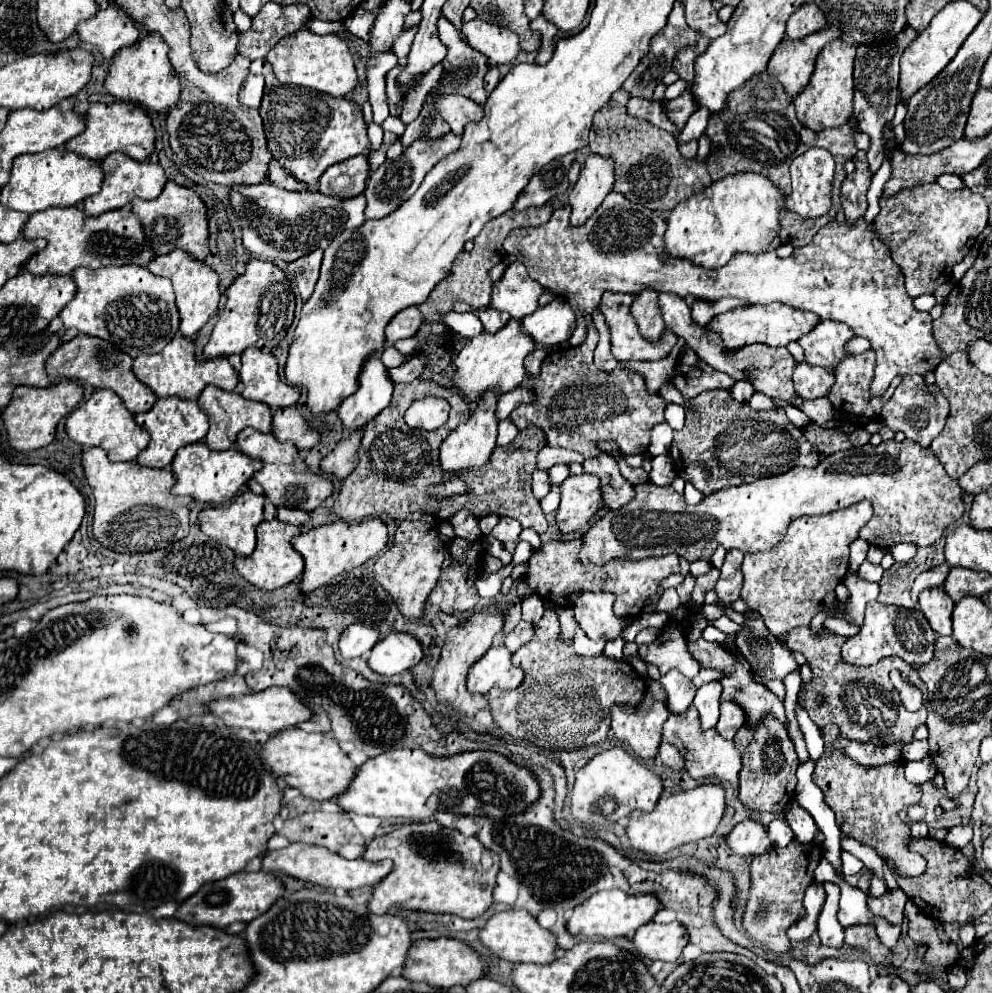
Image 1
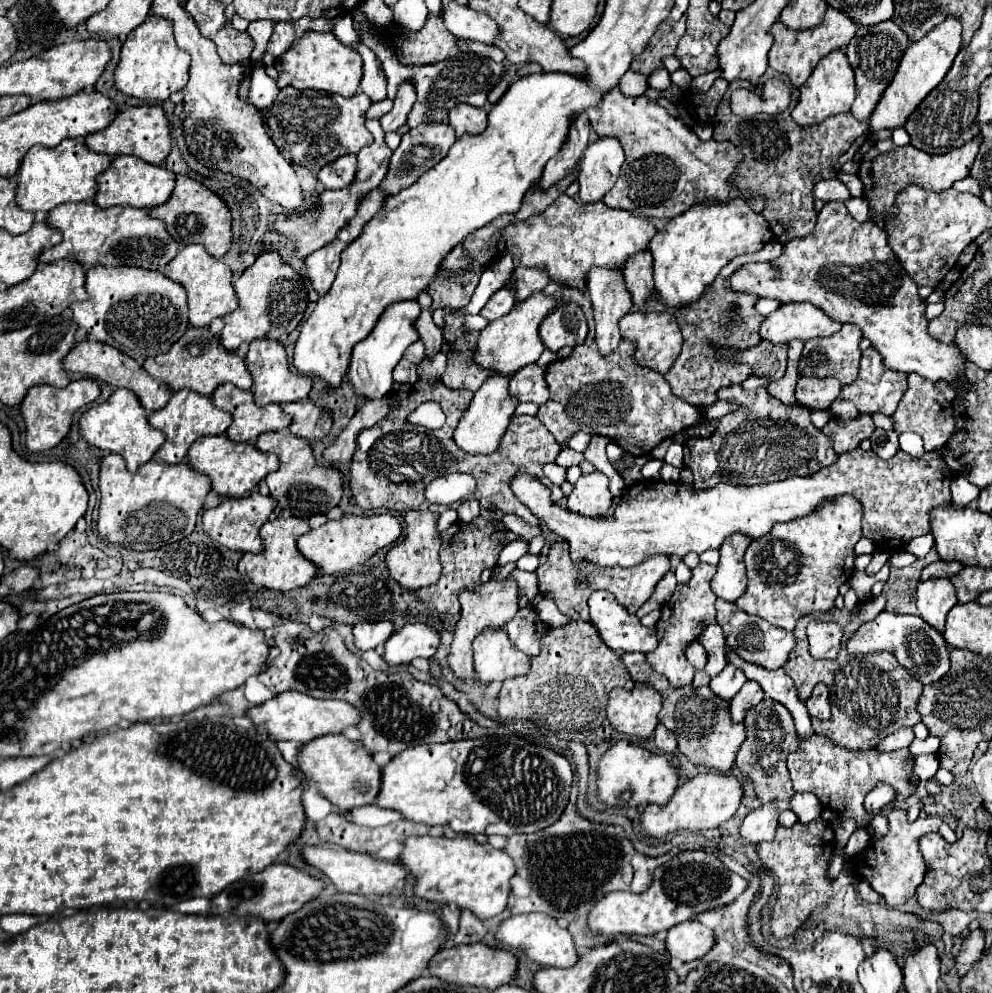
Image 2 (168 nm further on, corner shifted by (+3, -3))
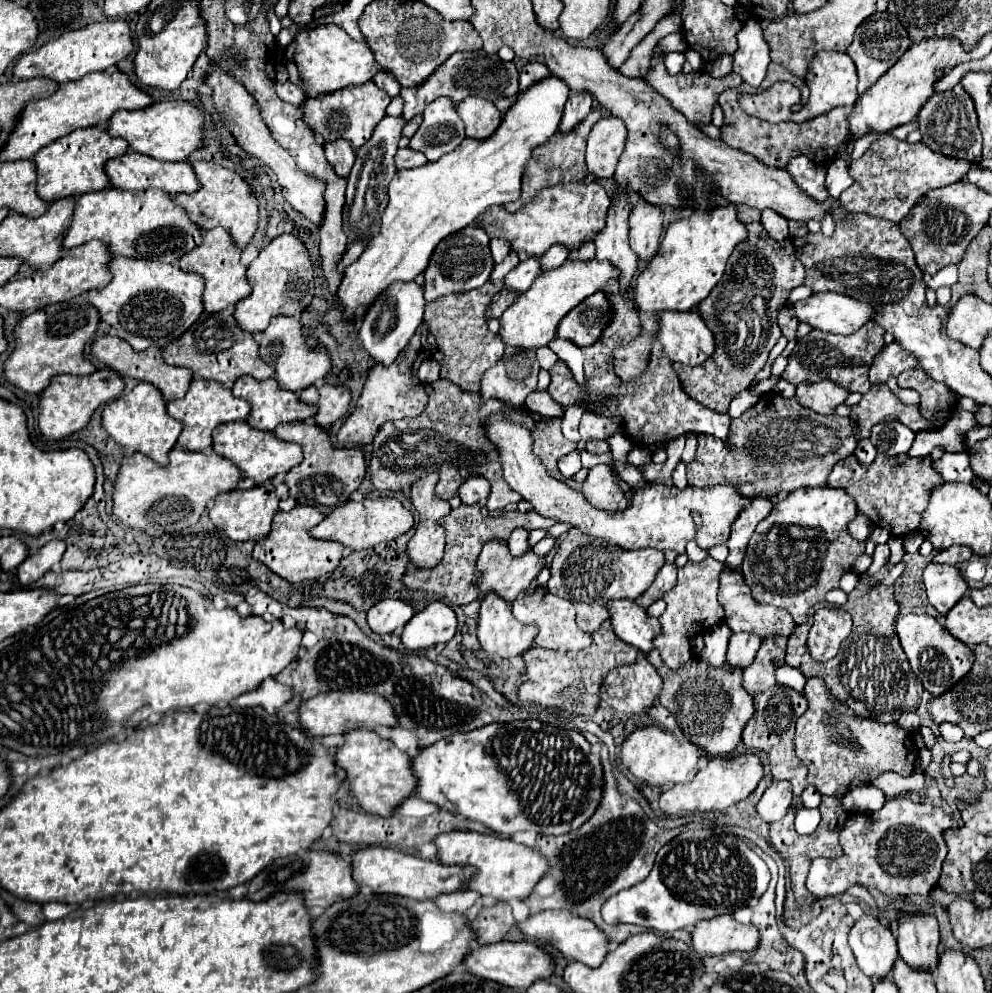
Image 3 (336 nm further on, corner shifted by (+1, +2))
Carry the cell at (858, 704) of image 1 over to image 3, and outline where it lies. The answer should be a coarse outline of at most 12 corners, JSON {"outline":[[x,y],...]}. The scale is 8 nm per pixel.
{"outline":[[905,562],[859,580],[855,628],[815,662],[795,626],[787,664],[823,678],[859,716],[895,722],[923,684],[899,644],[893,584]]}

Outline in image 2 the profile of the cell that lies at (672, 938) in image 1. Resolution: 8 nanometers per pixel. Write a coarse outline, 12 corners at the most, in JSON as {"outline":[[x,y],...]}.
{"outline":[[685,921],[667,931],[671,959],[693,961],[713,943],[709,927]]}

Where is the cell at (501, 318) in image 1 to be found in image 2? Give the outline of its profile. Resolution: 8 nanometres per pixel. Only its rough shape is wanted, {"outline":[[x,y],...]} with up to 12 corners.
{"outline":[[503,287],[479,315],[495,321],[515,305],[513,293]]}

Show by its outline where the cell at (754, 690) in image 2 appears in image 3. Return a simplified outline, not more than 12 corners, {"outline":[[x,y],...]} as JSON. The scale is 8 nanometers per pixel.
{"outline":[[787,636],[765,638],[743,672],[749,694],[775,686],[785,664]]}

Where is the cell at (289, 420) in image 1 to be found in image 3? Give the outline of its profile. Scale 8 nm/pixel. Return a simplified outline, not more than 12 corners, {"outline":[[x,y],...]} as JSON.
{"outline":[[309,386],[301,400],[317,404],[315,420],[329,428],[345,416],[351,392],[345,386]]}

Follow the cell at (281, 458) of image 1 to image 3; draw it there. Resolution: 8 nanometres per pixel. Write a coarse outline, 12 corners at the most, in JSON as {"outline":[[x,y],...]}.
{"outline":[[313,420],[281,424],[305,460],[285,478],[299,504],[345,504],[367,472],[363,448],[337,448]]}

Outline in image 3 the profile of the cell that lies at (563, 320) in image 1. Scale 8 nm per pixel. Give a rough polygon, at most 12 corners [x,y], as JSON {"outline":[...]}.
{"outline":[[607,292],[585,298],[561,320],[557,336],[579,348],[601,338],[613,308]]}

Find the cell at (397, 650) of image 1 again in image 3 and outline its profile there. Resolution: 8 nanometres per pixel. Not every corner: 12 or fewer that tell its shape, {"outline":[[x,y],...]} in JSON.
{"outline":[[435,600],[407,622],[401,640],[417,652],[449,642],[455,612]]}

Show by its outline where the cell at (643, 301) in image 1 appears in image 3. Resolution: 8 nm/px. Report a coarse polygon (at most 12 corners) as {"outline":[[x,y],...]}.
{"outline":[[639,200],[629,242],[639,258],[657,254],[663,210]]}

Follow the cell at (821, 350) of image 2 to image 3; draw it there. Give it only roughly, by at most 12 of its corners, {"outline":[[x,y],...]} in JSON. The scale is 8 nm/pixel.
{"outline":[[811,330],[781,378],[795,386],[829,378],[849,392],[871,388],[869,368],[885,330],[851,336]]}

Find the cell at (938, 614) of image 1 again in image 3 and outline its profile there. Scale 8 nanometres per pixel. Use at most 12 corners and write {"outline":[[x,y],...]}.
{"outline":[[927,564],[929,604],[947,614],[969,590],[959,568]]}

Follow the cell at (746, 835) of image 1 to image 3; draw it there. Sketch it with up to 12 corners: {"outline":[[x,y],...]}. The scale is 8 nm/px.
{"outline":[[789,782],[771,784],[757,804],[765,822],[781,820],[791,808]]}

